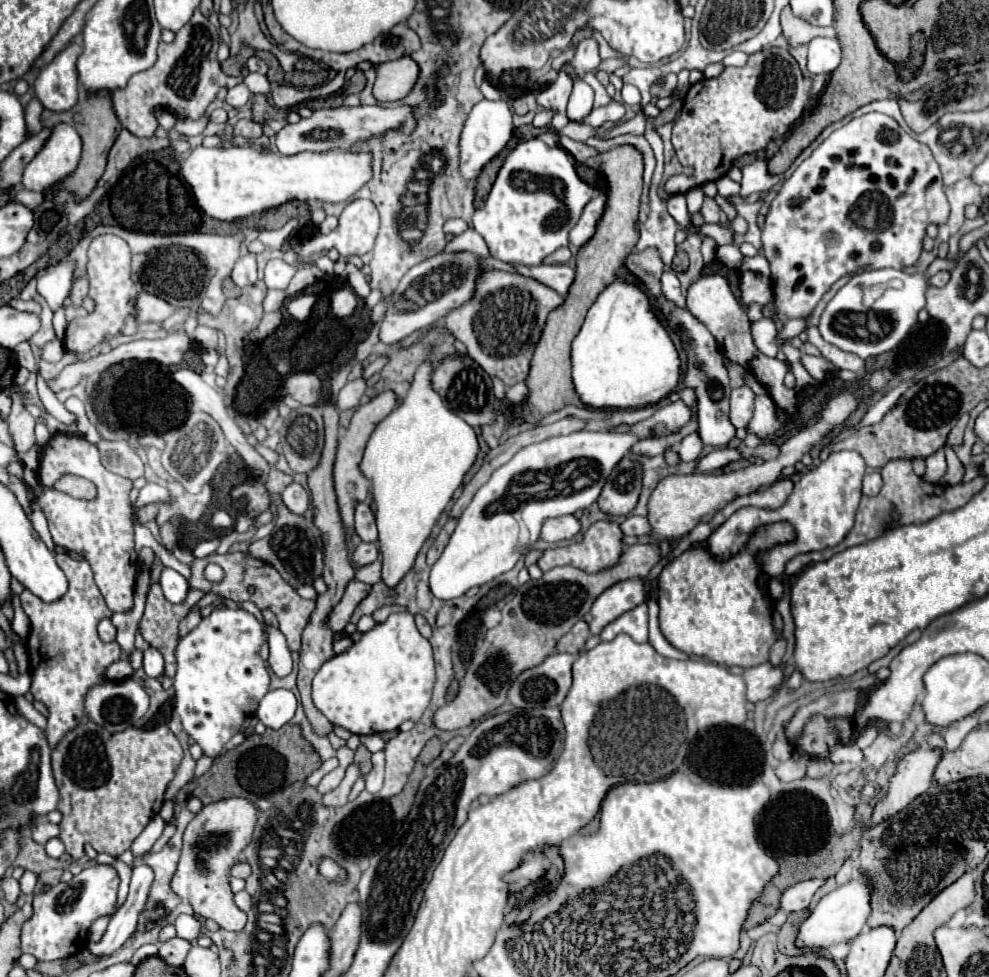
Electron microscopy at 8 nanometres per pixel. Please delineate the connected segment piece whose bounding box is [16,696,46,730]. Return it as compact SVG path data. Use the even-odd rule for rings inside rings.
M18 696L16 698L16 710L26 718L26 720L30 720L32 724L36 724L38 728L46 728L46 718L24 698L24 696Z

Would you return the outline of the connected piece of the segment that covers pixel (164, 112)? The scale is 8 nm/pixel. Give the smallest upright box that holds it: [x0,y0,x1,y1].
[156,108,174,130]

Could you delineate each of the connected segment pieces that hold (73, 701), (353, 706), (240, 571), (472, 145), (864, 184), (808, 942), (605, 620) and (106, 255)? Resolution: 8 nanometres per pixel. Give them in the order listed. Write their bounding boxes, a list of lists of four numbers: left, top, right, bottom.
[[20,554,122,748],[312,612,434,734],[190,552,316,650],[458,100,514,182],[762,110,972,318],[796,876,870,950],[590,580,644,636],[64,234,142,352]]

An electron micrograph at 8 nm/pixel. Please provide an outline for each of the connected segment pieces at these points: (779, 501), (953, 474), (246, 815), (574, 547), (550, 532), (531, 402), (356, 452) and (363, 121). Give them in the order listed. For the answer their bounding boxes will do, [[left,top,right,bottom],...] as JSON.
[[712,478,794,528],[940,444,964,486],[170,798,260,932],[538,520,624,574],[542,516,580,542],[526,144,644,416],[334,390,398,542],[276,106,416,156]]

